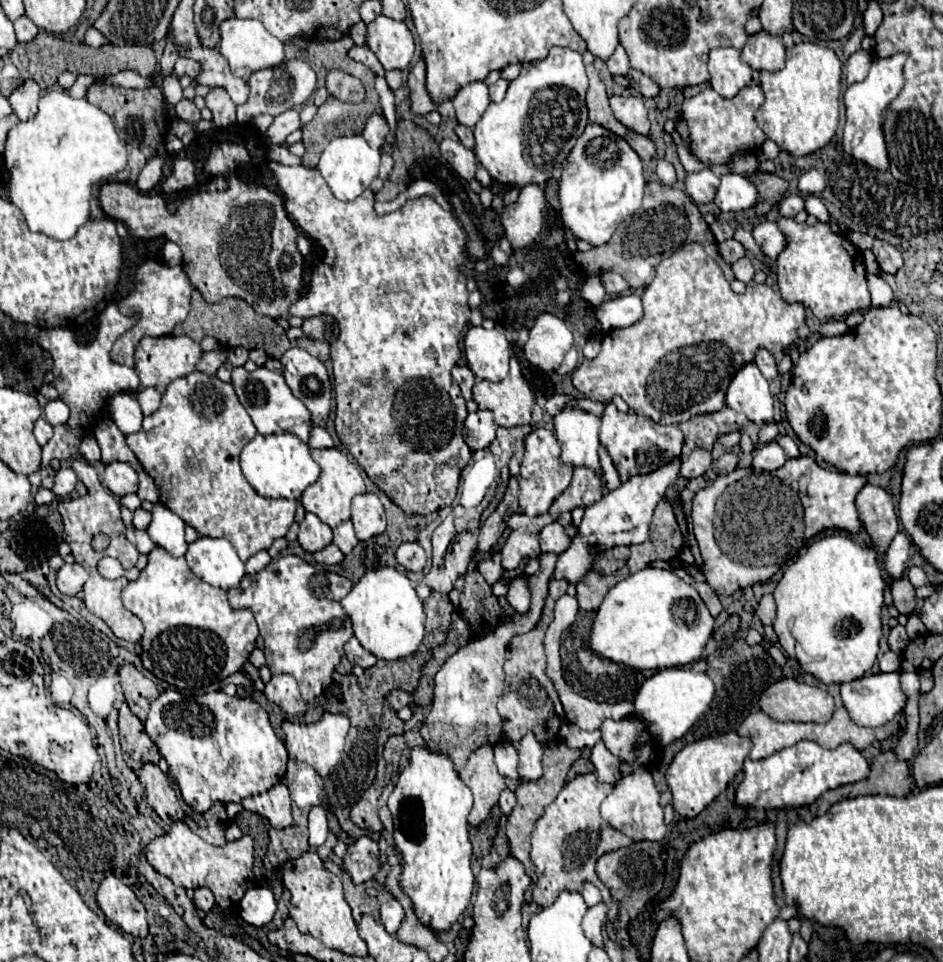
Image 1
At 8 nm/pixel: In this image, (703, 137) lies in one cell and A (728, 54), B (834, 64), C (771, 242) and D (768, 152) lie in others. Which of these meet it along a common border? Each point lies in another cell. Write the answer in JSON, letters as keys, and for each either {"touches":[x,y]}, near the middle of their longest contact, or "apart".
{"A":{"touches":[724,96]},"B":{"touches":[758,111]},"C":"apart","D":{"touches":[761,145]}}

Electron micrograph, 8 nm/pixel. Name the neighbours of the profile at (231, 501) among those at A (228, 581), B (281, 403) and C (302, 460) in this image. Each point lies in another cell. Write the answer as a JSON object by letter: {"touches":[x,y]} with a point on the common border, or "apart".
{"A":{"touches":[228,541]},"B":{"touches":[244,406]},"C":{"touches":[249,482]}}

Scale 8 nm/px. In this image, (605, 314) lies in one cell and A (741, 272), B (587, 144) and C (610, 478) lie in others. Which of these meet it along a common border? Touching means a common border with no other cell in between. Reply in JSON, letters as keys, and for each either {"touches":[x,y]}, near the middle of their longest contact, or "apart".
{"A":"apart","B":"apart","C":"apart"}

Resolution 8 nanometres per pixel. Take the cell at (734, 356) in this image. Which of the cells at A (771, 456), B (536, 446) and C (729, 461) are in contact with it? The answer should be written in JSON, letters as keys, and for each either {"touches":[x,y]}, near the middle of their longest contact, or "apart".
{"A":"apart","B":"apart","C":"apart"}

